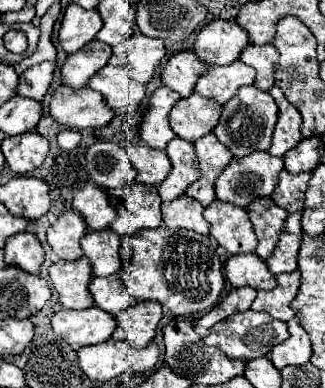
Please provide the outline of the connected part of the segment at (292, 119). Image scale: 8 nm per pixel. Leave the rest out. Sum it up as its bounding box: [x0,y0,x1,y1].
[269,85,301,157]

